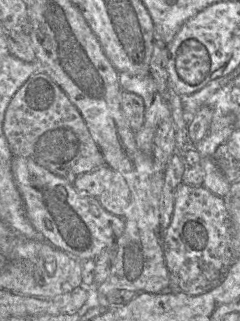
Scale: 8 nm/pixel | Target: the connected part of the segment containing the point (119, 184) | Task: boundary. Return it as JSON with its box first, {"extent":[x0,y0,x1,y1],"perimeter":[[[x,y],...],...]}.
{"extent":[97,167,130,218],"perimeter":[[[109,167],[104,188],[97,199],[109,213],[123,218],[130,201],[130,189],[123,176]]]}

